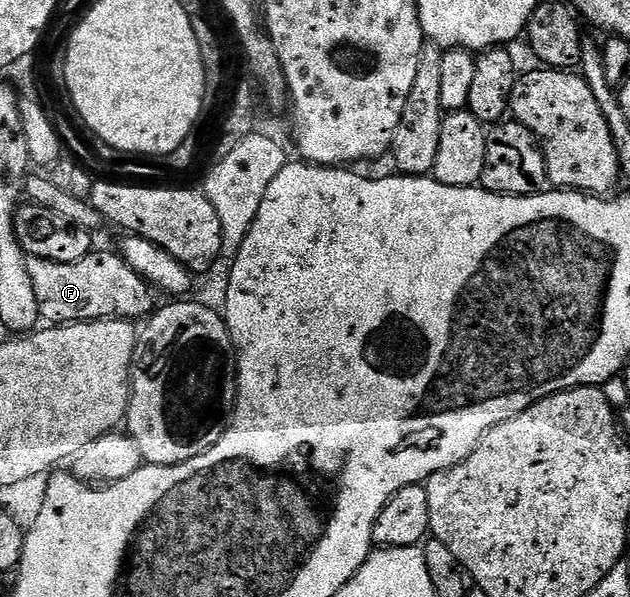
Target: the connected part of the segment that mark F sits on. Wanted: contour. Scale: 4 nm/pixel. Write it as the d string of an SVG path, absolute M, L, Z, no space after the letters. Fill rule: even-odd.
M91 250L80 261L71 263L27 258L28 274L32 277L40 316L47 324L65 325L91 319L138 321L155 310L150 284L123 261L121 254L98 250Z

